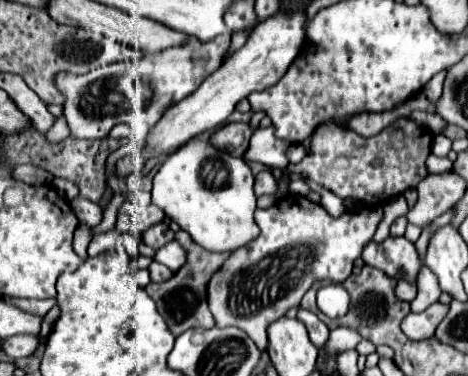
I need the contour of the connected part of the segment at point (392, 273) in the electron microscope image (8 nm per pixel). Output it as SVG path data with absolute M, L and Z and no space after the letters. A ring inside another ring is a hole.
M391 235L383 243L369 241L363 247L361 259L367 265L385 271L389 277L395 279L403 277L411 283L415 283L415 277L423 267L423 261L419 259L415 245L405 237L391 237Z

